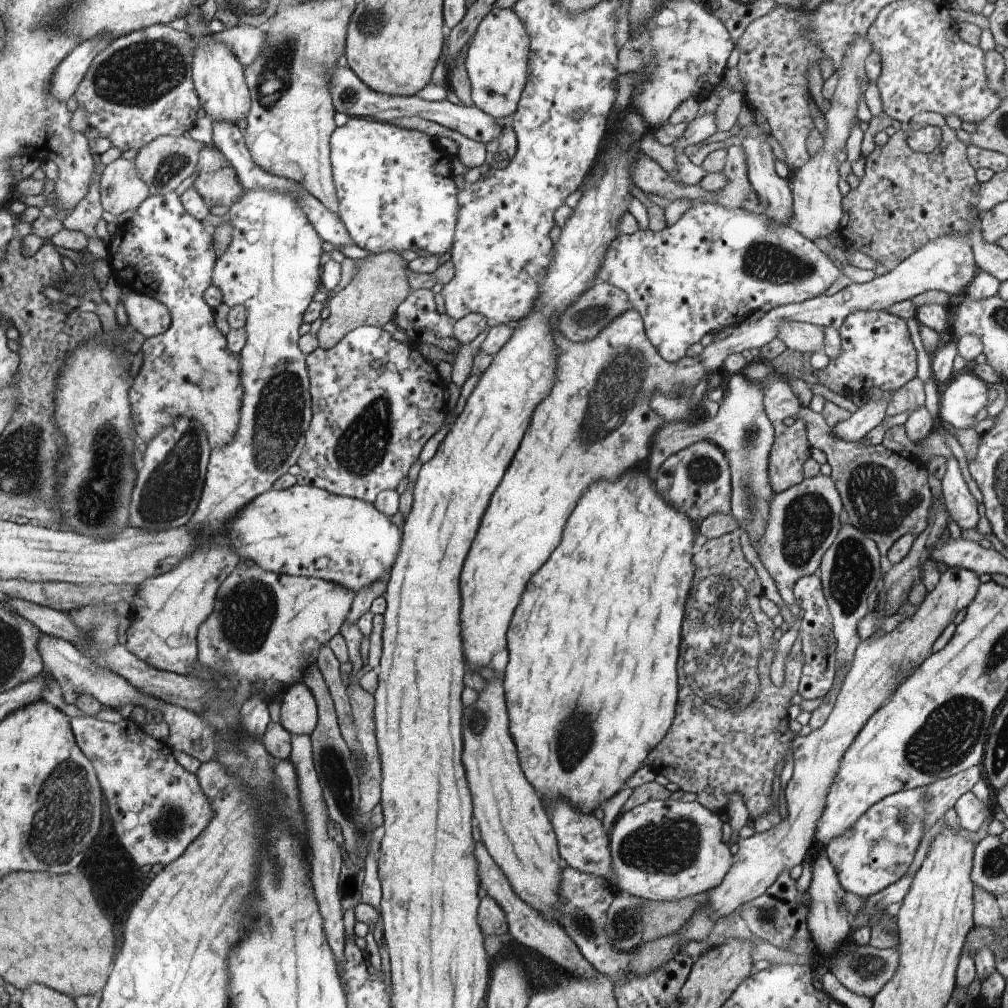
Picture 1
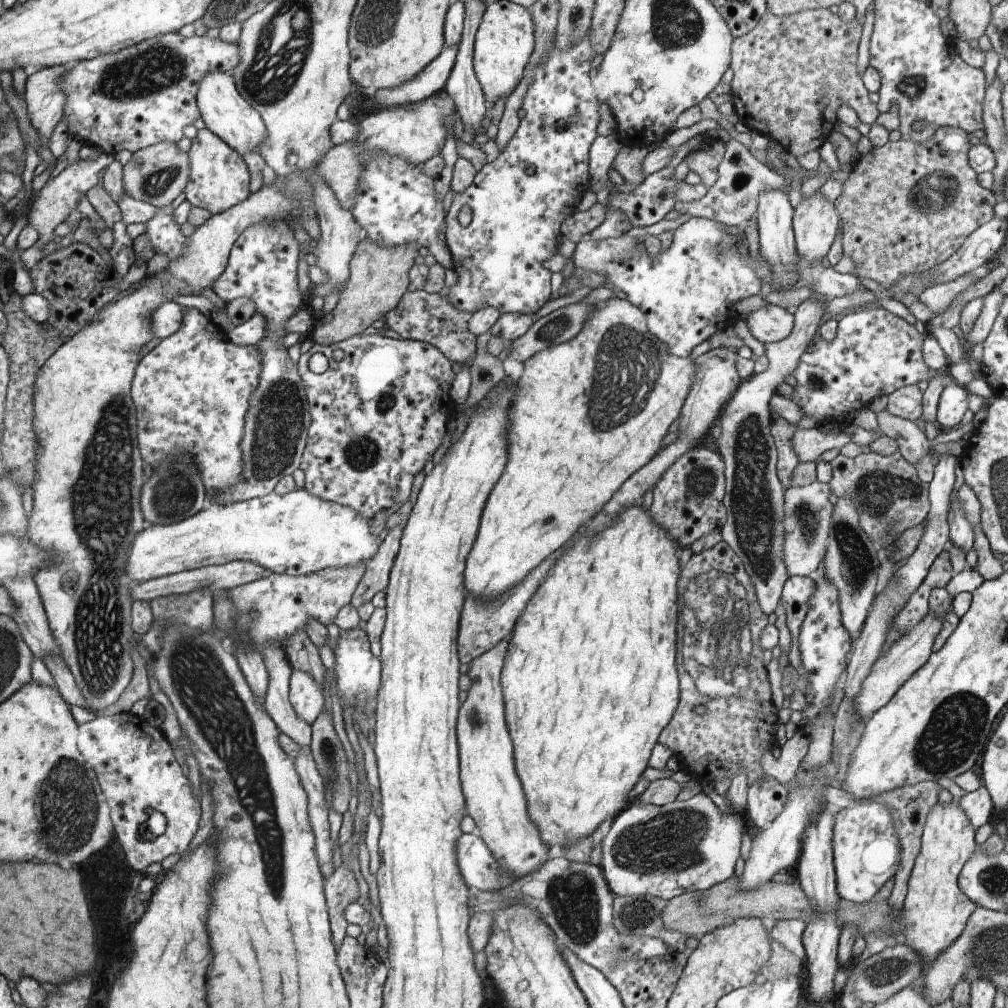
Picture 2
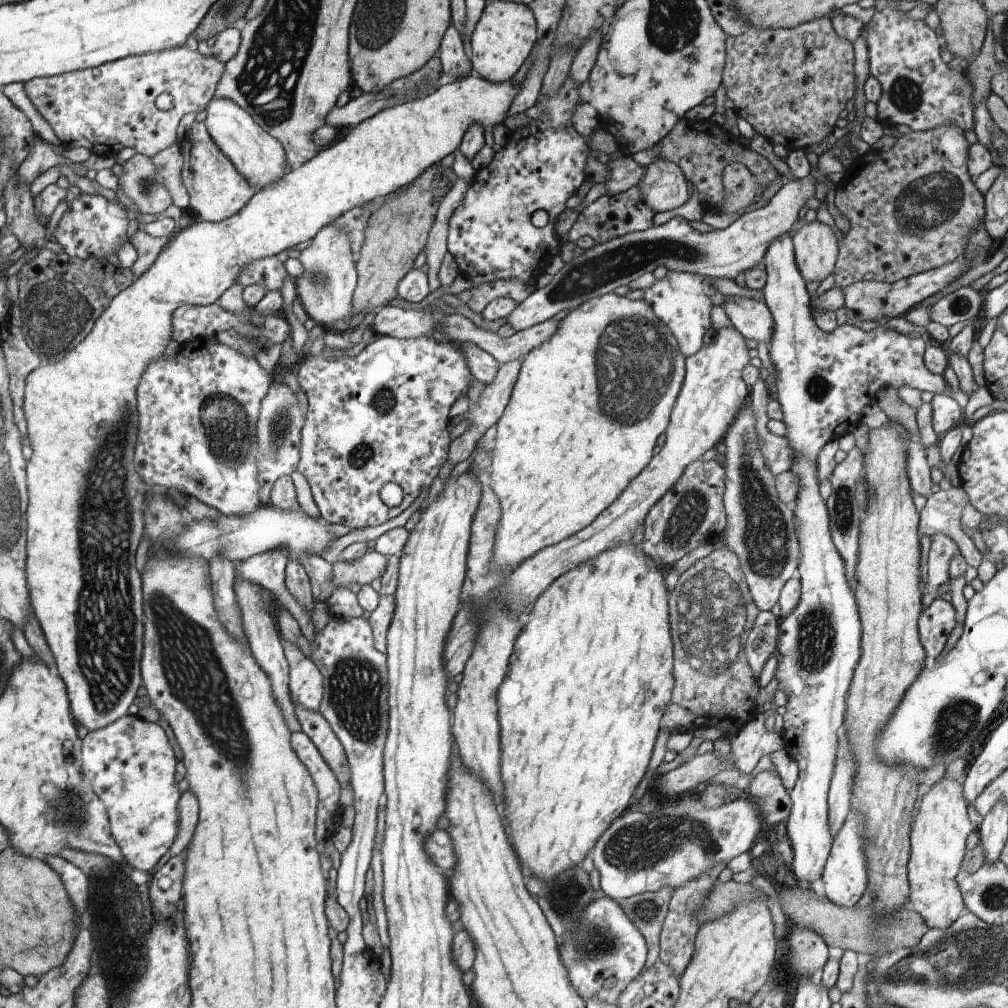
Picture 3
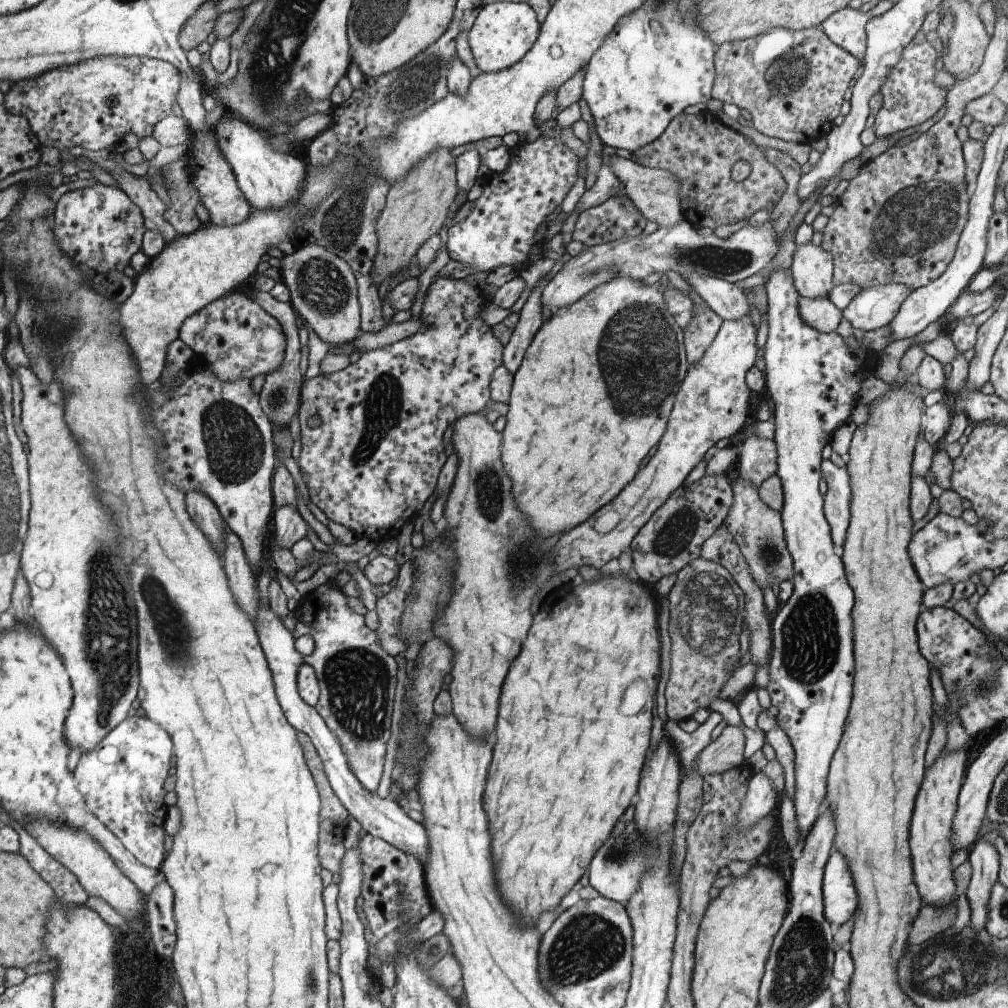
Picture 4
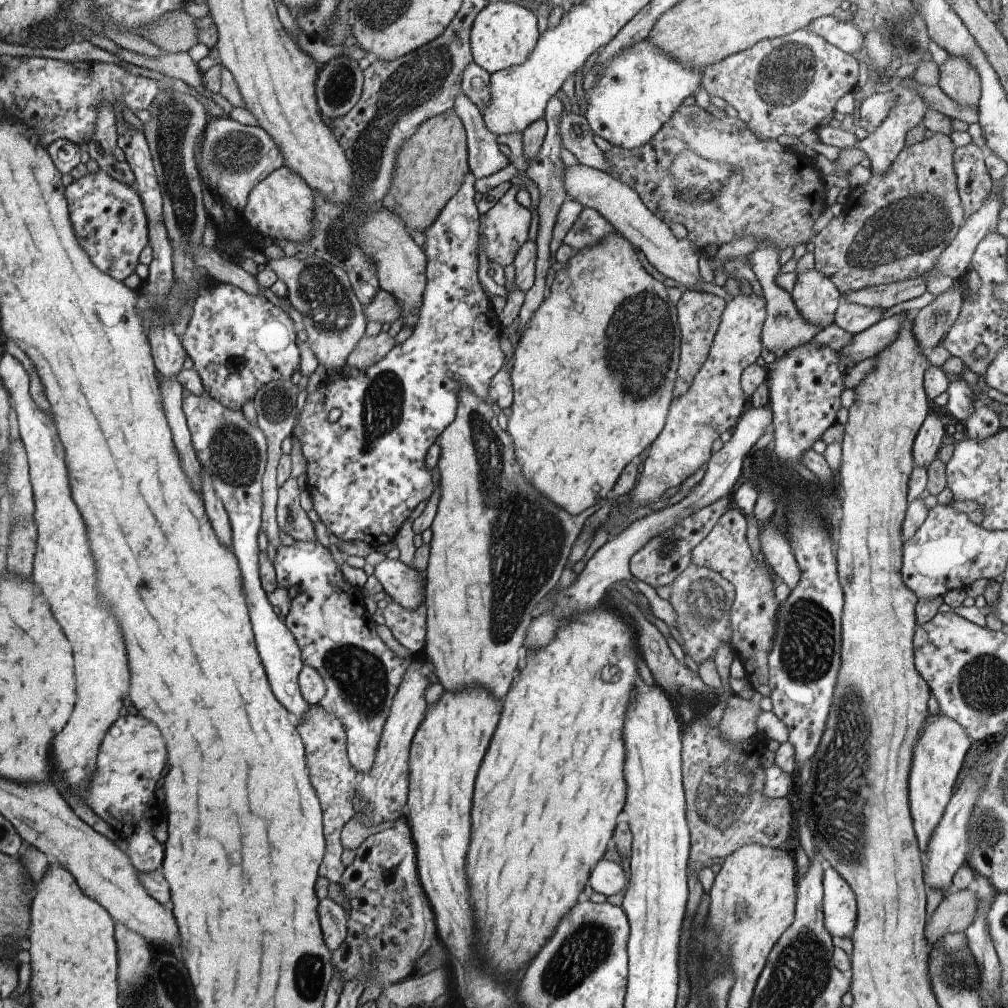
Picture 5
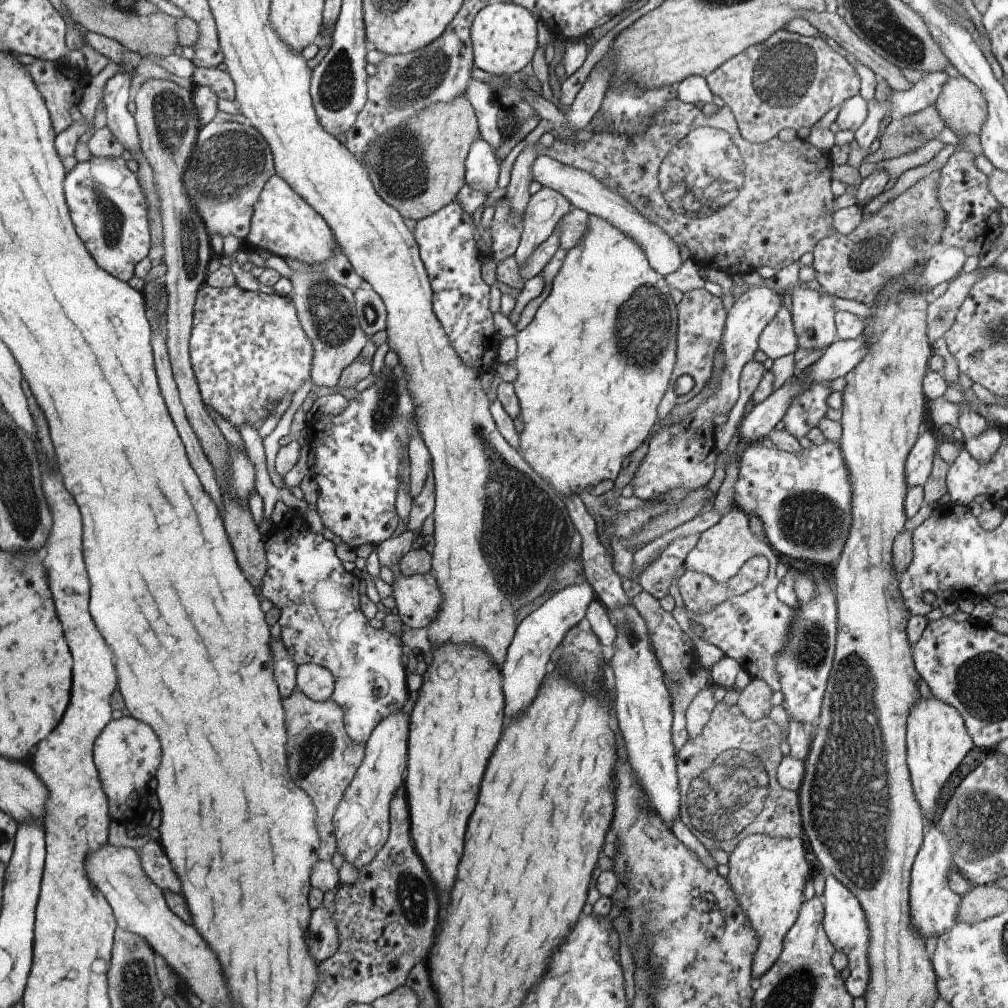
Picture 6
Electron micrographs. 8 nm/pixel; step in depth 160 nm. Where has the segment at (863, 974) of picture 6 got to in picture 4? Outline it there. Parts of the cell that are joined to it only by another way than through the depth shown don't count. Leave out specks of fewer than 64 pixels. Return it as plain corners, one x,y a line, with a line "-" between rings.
832,850
823,872
824,916
834,928
848,922
857,908
854,881
845,856

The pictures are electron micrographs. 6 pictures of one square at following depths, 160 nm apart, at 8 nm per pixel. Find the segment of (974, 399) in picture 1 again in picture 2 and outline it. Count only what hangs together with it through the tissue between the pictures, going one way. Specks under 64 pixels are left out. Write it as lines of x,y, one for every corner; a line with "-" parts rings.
956,382
943,388
937,406
937,426
950,430
961,426
962,417
968,410
968,393
965,386

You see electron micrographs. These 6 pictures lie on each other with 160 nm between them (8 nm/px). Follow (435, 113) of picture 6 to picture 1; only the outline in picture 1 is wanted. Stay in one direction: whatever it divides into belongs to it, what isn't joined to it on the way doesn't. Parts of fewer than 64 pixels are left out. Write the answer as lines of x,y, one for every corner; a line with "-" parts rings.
370,253
367,258
356,260
356,275
350,283
338,293
331,294
330,315
324,319
317,332
319,346
325,349
334,348
351,330
360,325
382,327
392,320
396,308
408,298
410,284
406,267
408,263
401,253

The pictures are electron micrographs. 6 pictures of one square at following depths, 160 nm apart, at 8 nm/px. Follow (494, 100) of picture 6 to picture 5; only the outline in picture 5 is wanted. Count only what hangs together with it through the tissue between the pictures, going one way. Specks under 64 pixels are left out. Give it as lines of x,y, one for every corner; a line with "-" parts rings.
474,61
468,64
463,72
463,79
460,85
461,92
470,97
481,112
491,101
490,77
491,74
479,67

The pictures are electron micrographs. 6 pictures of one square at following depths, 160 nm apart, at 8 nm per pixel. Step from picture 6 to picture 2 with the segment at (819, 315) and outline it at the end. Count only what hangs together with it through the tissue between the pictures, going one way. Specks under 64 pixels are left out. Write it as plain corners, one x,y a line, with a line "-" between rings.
819,190
795,208
793,231
795,247
800,259
809,263
821,262
834,244
841,228
841,217
834,206

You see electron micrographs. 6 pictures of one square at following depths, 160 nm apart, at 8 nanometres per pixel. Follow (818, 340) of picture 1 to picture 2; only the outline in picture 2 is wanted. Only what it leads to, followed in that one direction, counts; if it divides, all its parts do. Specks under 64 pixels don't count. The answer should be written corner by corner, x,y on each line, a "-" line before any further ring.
776,305
757,308
743,316
750,334
762,344
784,340
793,329
795,315

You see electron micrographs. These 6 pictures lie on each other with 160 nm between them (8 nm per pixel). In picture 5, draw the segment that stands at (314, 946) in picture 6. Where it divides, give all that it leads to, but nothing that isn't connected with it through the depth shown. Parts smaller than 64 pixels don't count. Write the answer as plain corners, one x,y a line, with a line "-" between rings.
326,897
319,907
319,918
326,944
330,950
336,950
347,937
345,910
336,901

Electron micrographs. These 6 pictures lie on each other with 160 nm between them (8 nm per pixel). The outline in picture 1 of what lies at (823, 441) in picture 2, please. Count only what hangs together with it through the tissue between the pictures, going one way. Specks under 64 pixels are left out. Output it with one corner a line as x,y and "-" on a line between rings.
895,391
884,392
884,399
880,402
869,400
854,414
851,414
850,418
835,424
831,428
831,432
846,442
860,440
886,418
886,407
894,393

